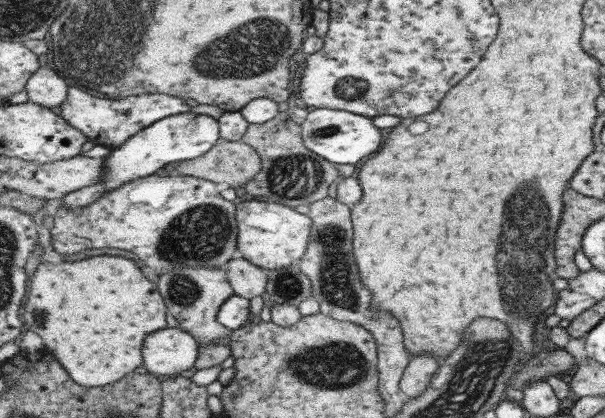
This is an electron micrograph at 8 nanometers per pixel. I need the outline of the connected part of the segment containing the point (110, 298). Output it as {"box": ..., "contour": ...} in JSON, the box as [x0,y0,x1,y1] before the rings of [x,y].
{"box":[24,256,168,388],"contour":[[[94,256],[80,262],[40,263],[25,301],[24,321],[40,334],[46,348],[68,368],[78,385],[102,388],[116,384],[143,366],[144,338],[168,328],[167,304],[136,260]]]}

